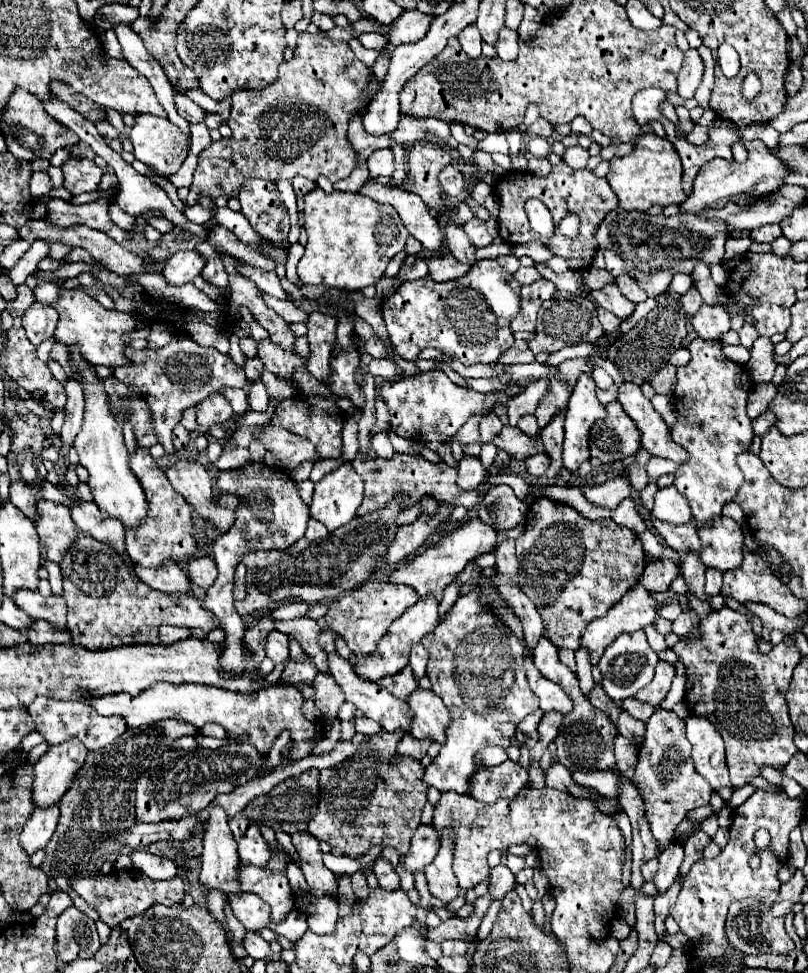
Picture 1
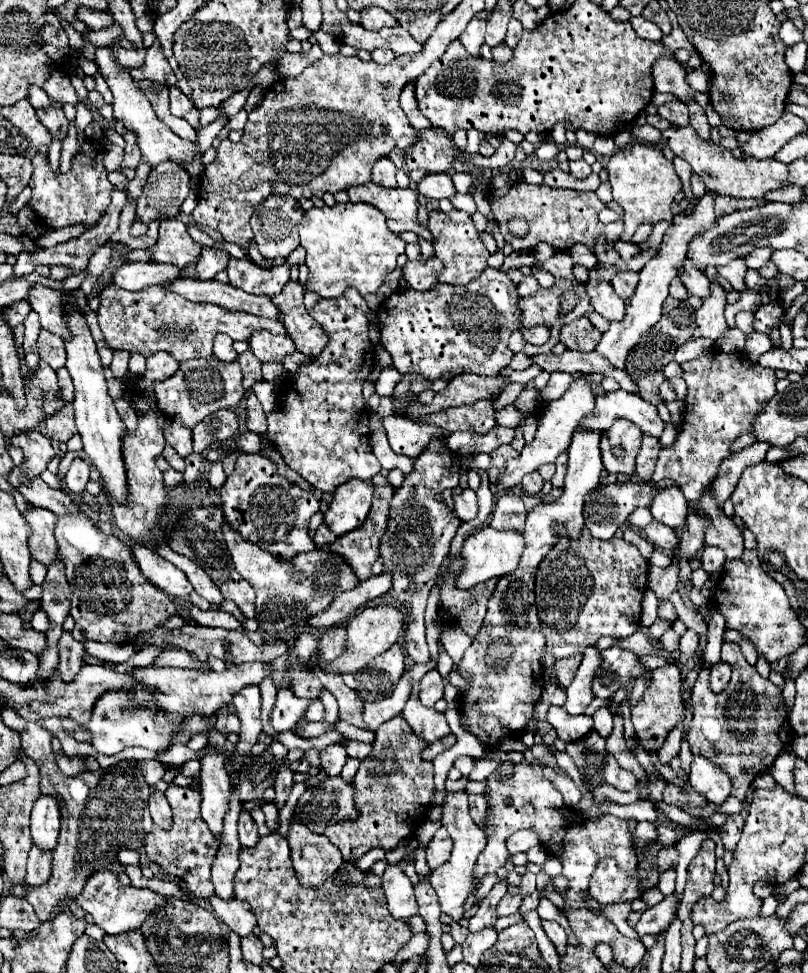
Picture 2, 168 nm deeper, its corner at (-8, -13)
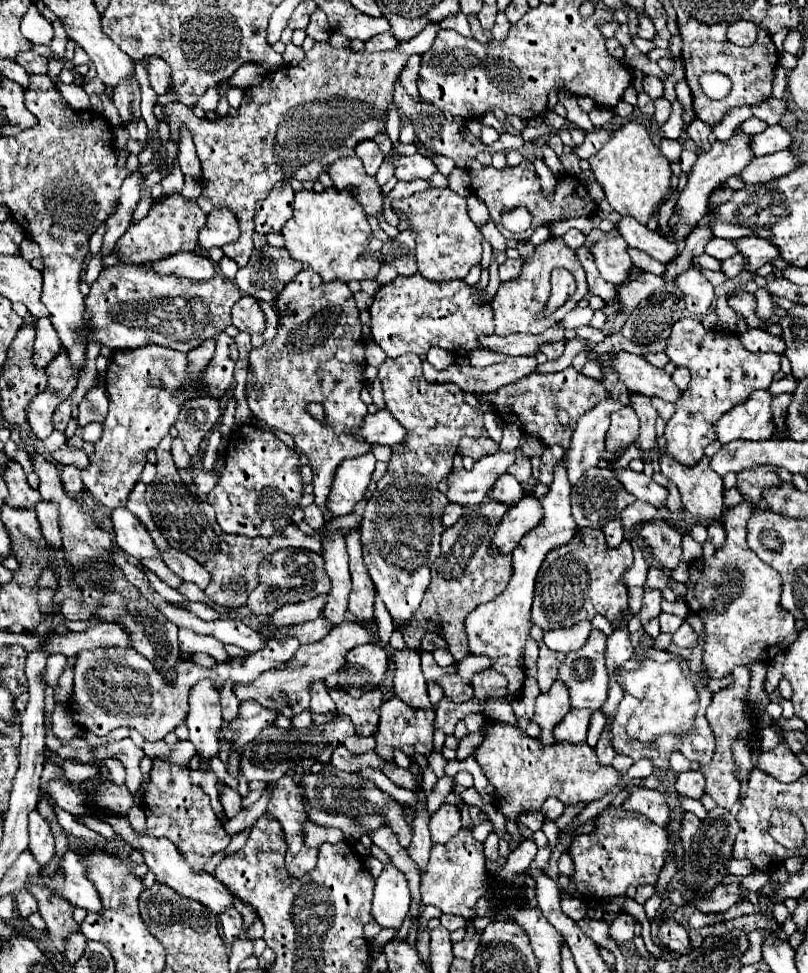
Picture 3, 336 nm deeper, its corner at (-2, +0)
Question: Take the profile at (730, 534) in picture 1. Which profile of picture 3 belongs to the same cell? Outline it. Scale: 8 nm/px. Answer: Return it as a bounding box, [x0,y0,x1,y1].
[660,455,722,523]

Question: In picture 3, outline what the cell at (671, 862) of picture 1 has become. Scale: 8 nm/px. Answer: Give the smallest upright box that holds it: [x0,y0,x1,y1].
[610,913,636,943]

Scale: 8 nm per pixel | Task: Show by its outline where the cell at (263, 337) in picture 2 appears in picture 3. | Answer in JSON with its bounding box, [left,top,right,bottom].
[232,295,266,335]

